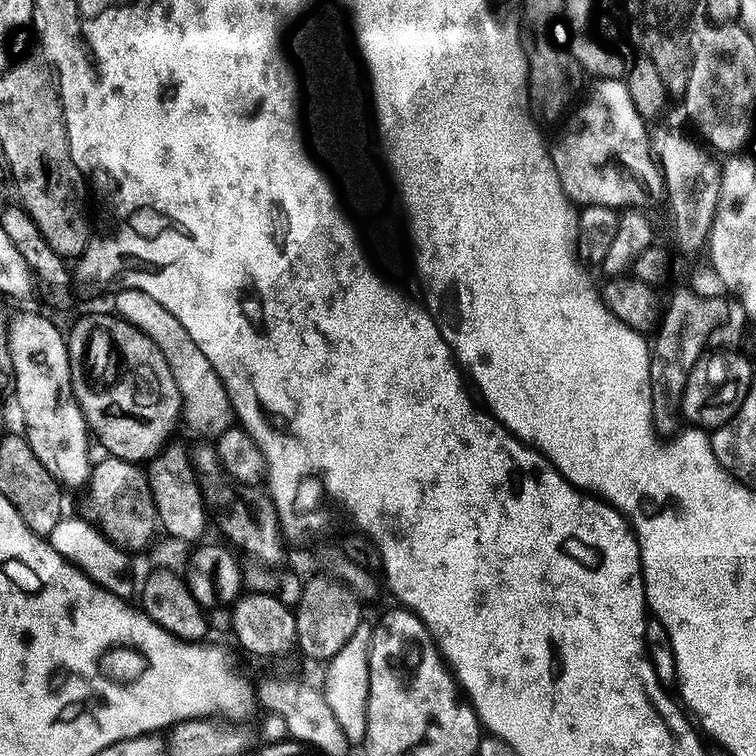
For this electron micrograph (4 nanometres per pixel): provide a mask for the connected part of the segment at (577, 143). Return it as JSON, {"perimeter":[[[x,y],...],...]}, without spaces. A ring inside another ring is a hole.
{"perimeter":[[[600,78],[595,81],[588,101],[576,112],[576,125],[555,145],[551,145],[554,170],[558,172],[558,182],[573,205],[601,204],[617,210],[629,206],[644,206],[651,196],[665,189],[664,178],[654,159],[650,143],[650,128],[644,117],[634,110],[627,83],[620,78]]]}

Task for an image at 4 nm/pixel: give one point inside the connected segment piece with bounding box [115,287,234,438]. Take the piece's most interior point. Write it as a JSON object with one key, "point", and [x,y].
{"point":[206,407]}

